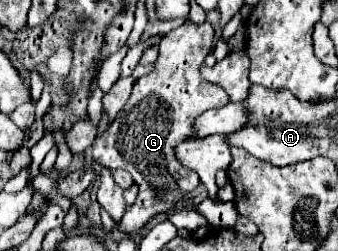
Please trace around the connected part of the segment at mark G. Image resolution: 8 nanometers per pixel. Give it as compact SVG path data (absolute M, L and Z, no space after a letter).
M208 21L202 25L184 23L174 31L166 33L158 47L158 59L154 61L152 73L140 77L132 95L128 97L122 111L116 115L112 125L96 137L92 145L92 161L100 167L124 169L132 173L140 195L132 207L126 209L120 219L120 231L136 235L144 223L158 215L174 209L176 201L192 193L200 185L196 171L186 169L176 159L176 145L188 137L194 137L194 121L208 109L218 109L226 105L228 97L218 87L202 79L200 67L214 45L214 29Z

